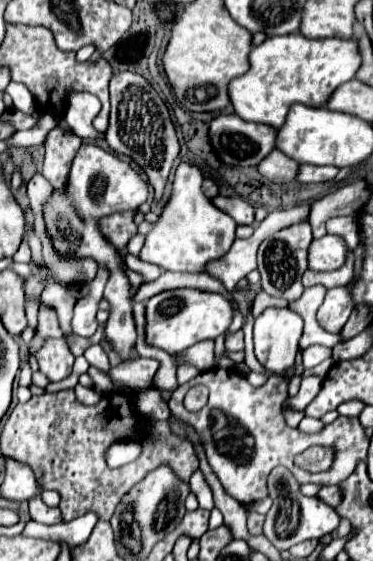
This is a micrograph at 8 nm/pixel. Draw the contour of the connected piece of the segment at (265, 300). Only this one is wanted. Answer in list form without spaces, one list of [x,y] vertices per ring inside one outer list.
[[[258,291],[256,299],[254,299],[254,305],[252,305],[252,315],[256,317],[266,307],[286,307],[286,301],[284,299],[276,299],[272,295],[266,295],[266,291]]]

